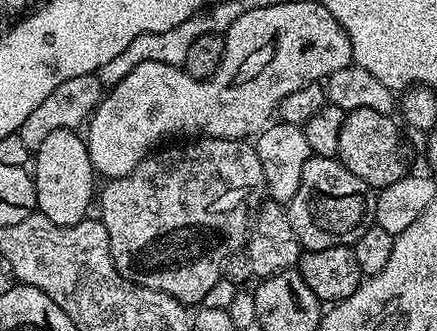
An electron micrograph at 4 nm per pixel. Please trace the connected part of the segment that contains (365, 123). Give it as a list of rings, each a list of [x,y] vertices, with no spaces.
[[[374,109],[352,110],[345,114],[339,138],[339,153],[336,157],[340,163],[354,176],[361,177],[369,187],[378,191],[405,178],[408,173],[404,141],[392,118],[391,114],[378,113]]]

